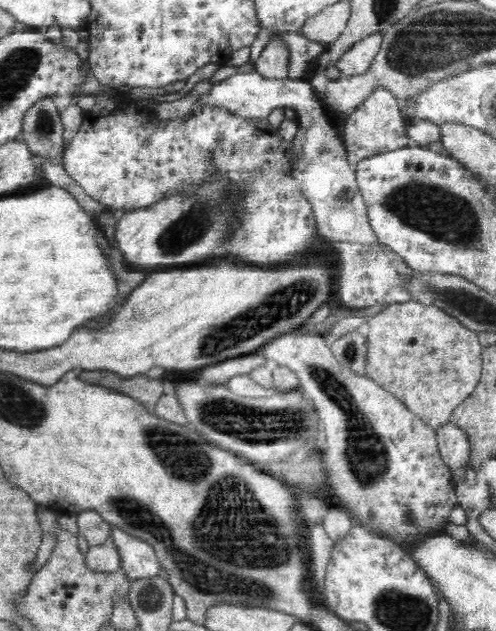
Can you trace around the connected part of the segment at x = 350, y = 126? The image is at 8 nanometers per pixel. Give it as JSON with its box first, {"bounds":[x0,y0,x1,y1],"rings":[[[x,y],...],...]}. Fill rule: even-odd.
{"bounds":[343,88,414,167],"rings":[[[386,88],[376,89],[356,109],[353,109],[352,113],[347,113],[345,120],[343,144],[347,151],[347,160],[353,167],[356,167],[359,161],[379,153],[405,148],[408,145],[414,147],[414,143],[410,143],[410,137],[407,134],[408,122],[402,106]]]}

